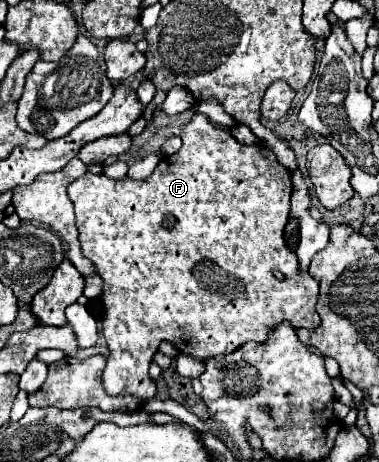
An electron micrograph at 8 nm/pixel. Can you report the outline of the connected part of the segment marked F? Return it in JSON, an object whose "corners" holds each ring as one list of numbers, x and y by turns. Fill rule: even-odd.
{"corners":[[194,112,192,120,182,128,182,148,172,156,164,156,160,160,160,164,156,166,156,170,152,172,152,176,148,176,146,180,132,180,132,178,110,180,104,174,86,172,84,176,76,178,68,186,68,196,70,196,74,210,76,210,76,226,78,226,78,232,80,232,82,254,96,264,98,274,104,280,102,302,104,302,104,308,106,308,106,316,104,316,104,322,102,322,102,332,104,332,104,338,108,342,110,354,106,358,106,368,104,368,104,374,102,374,102,386,110,396,128,394,128,396,138,396,140,400,148,400,148,398,154,396,156,384,154,384,154,380,150,380,148,368,150,368,152,356,156,354,162,340,176,344,180,353,196,356,198,360,206,360,210,356,234,352,238,346,242,346,248,340,264,342,268,330,274,328,278,322,284,322,284,320,290,320,294,328,302,326,302,328,310,328,310,330,320,324,320,316,314,308,316,300,318,300,318,282,308,272,298,272,296,254,290,248,286,248,286,242,284,242,284,226,288,222,288,212,290,212,290,194,292,194,292,174,290,174,288,168,284,168,276,160,276,156,270,148,264,148,262,144,254,144,254,146,240,144,230,134,230,130,212,124,202,112],[164,214,176,216,174,228,162,226],[274,270,284,272,286,278,278,280,274,276]]}

